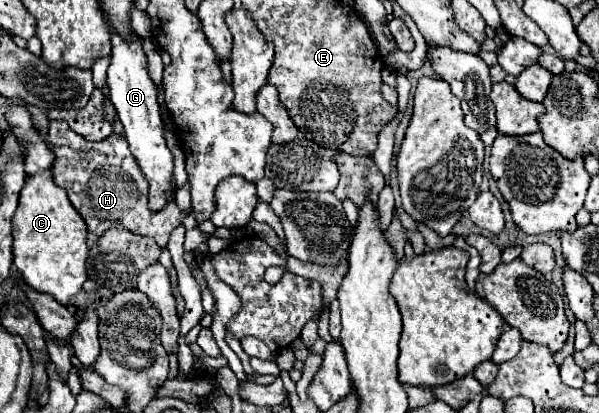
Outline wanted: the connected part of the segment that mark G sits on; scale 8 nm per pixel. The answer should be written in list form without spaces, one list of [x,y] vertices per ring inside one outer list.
[[[111,29],[111,43],[113,51],[107,71],[111,103],[117,109],[119,121],[125,125],[125,139],[129,143],[129,149],[133,151],[133,157],[137,159],[137,165],[149,183],[149,211],[157,213],[161,211],[161,207],[173,201],[173,153],[169,151],[163,137],[163,119],[157,103],[157,87],[147,73],[147,57],[143,53],[141,37],[125,41]]]

